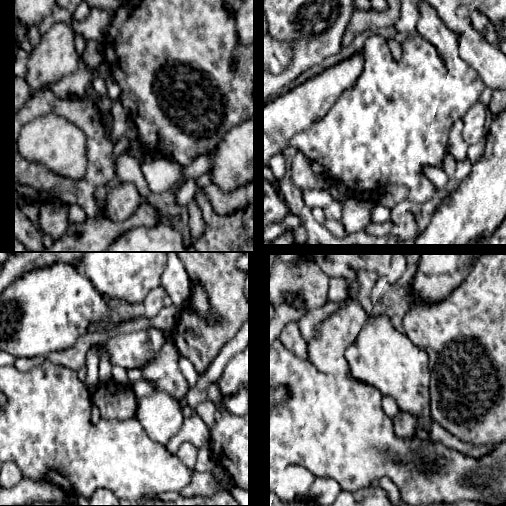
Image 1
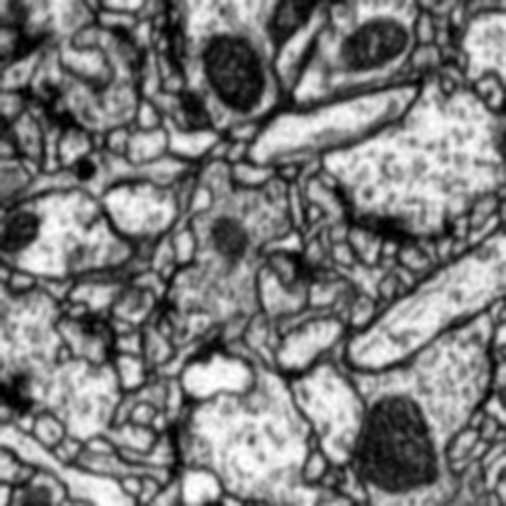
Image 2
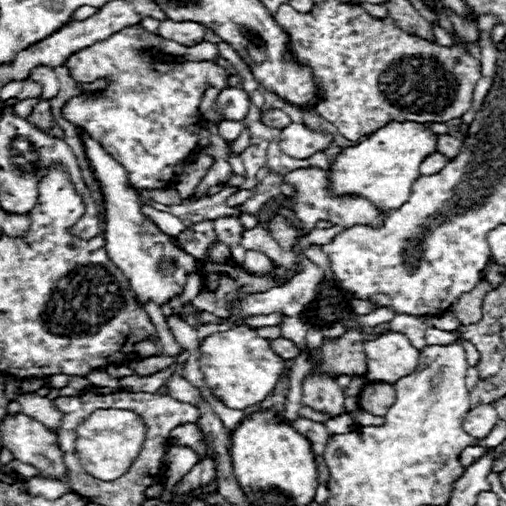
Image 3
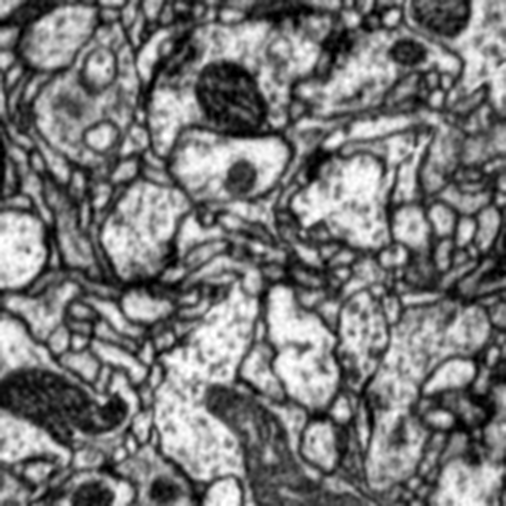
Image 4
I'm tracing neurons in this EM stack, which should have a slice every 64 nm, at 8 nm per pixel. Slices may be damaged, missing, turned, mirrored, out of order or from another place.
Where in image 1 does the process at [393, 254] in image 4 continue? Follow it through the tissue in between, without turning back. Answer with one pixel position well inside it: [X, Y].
[418, 188]

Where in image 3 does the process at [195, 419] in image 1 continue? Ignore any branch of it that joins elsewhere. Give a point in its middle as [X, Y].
[415, 327]

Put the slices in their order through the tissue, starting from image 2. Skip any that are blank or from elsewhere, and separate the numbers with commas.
2, 1, 3, 4

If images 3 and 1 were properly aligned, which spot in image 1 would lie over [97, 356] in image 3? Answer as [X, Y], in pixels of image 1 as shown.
[139, 124]

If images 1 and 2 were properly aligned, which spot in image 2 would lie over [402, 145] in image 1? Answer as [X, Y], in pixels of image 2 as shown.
[424, 192]

